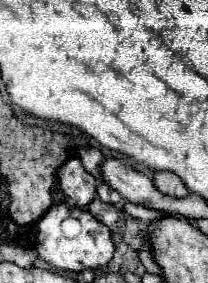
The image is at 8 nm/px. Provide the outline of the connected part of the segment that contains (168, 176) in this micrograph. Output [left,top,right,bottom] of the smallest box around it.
[153,171,189,197]

